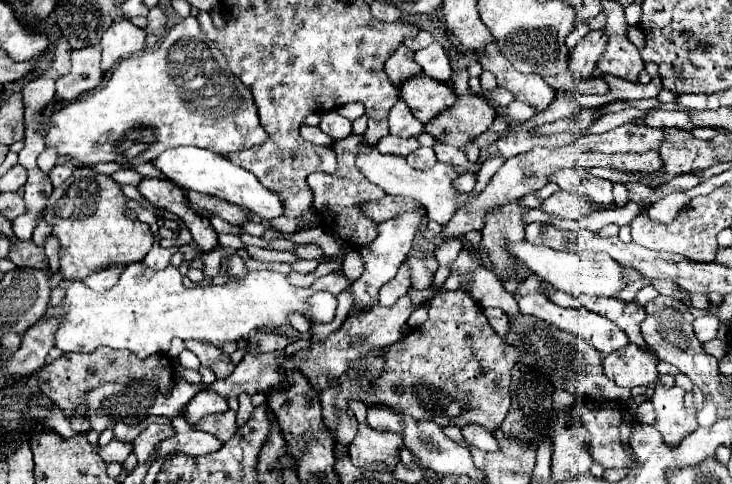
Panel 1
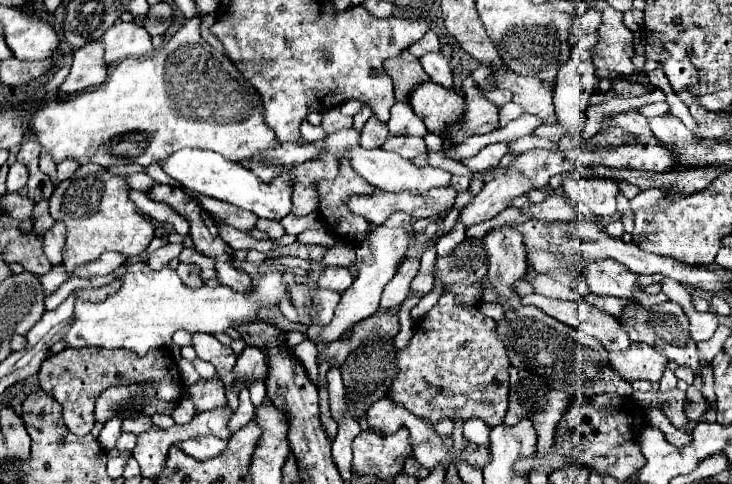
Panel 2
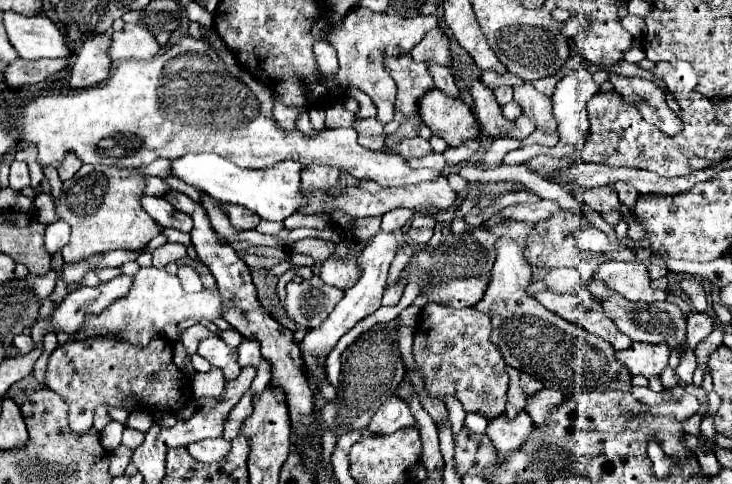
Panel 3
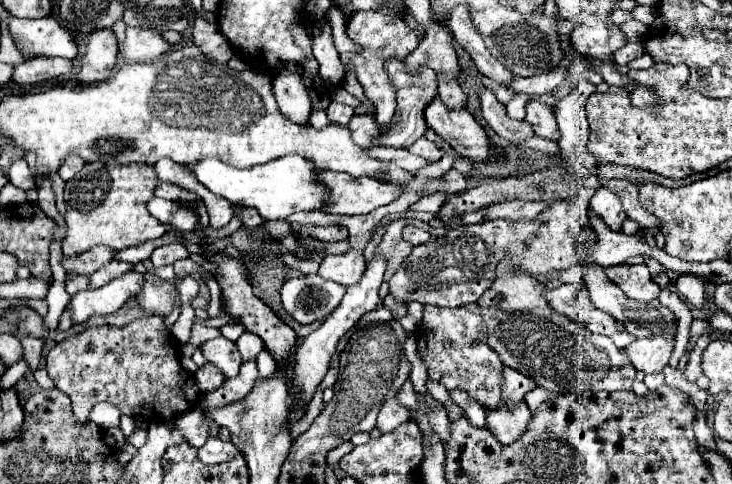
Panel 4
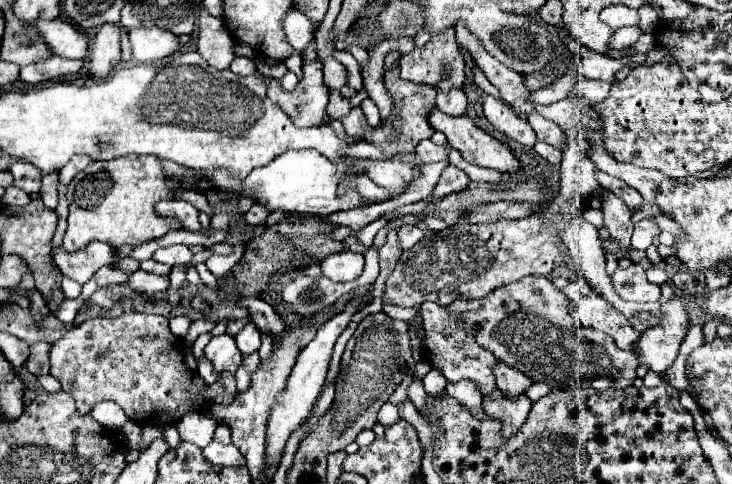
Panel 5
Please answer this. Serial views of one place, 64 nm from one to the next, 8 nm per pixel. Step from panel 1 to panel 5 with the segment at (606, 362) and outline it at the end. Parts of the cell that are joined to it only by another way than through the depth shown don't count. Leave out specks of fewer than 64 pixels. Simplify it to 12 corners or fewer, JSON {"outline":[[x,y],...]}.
{"outline":[[684,296],[662,304],[664,320],[634,346],[658,374],[674,364],[690,320]]}

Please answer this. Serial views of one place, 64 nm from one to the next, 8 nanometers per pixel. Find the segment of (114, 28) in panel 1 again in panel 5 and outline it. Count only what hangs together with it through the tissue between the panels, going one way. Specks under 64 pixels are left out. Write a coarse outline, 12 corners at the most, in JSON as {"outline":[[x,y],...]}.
{"outline":[[160,28],[128,30],[132,58],[142,64],[180,48]]}

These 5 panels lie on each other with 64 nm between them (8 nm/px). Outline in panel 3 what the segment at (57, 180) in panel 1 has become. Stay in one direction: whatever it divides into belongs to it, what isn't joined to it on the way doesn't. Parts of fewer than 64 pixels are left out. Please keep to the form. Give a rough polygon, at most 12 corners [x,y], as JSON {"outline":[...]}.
{"outline":[[66,156],[58,166],[60,180],[72,178],[82,162],[76,156]]}

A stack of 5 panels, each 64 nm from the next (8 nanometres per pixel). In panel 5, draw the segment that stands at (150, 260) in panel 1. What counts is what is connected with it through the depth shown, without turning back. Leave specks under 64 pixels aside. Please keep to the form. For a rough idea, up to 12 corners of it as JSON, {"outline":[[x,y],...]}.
{"outline":[[168,246],[154,252],[152,260],[174,266],[190,264],[188,246]]}

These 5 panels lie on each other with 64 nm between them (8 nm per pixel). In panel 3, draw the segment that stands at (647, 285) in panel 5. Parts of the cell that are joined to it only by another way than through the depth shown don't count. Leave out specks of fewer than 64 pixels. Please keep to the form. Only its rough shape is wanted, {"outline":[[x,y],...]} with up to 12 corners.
{"outline":[[606,262],[592,280],[616,294],[651,304],[652,290],[648,270],[632,262]]}

